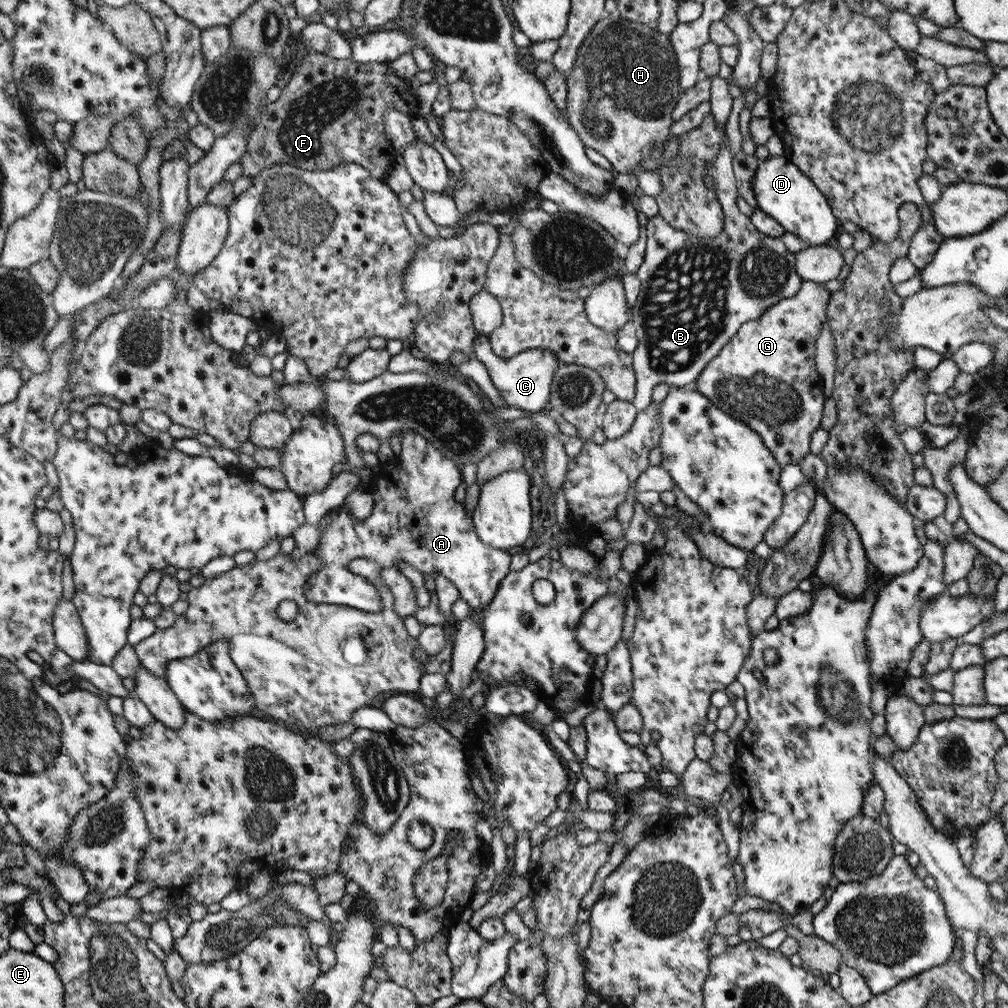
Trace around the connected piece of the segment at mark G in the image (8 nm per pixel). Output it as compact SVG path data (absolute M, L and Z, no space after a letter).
M804 281L800 291L792 298L780 300L778 304L774 304L772 308L768 308L768 310L764 312L764 315L760 316L758 320L752 320L742 324L738 332L729 340L728 344L724 345L720 349L720 352L700 371L700 376L698 376L696 381L696 391L698 391L698 393L702 393L704 397L708 398L708 400L712 402L712 404L715 404L722 412L726 412L732 416L732 418L747 424L761 436L764 444L770 449L770 452L774 455L774 458L776 458L777 463L782 469L791 464L799 465L805 459L805 456L809 455L812 433L820 427L820 420L822 420L825 397L824 392L822 392L822 380L815 365L815 340L819 337L822 326L824 326L824 322L826 322L826 306L828 306L828 302L830 302L831 295L832 292L825 290L823 284Z

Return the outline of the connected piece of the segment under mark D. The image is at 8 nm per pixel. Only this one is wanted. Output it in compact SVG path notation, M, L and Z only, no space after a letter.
M770 155L759 161L758 168L752 179L757 205L768 216L776 219L786 230L796 234L809 246L827 244L832 237L840 232L841 222L833 215L823 192L785 156Z

